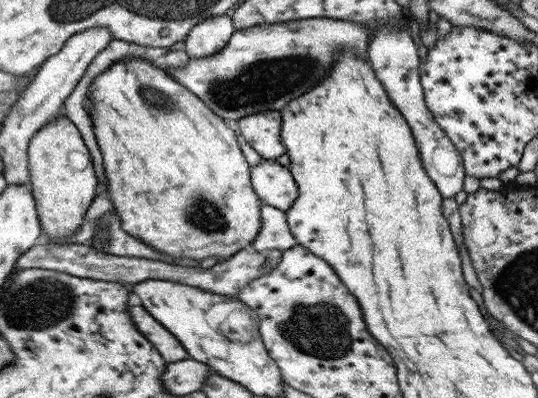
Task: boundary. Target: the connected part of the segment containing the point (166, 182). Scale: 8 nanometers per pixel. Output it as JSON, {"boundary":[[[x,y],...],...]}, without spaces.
{"boundary":[[[122,59],[118,63],[112,63],[110,67],[106,67],[102,73],[98,73],[93,78],[87,88],[86,96],[88,96],[88,102],[84,106],[90,117],[96,144],[102,154],[103,171],[107,181],[107,197],[113,207],[112,211],[119,219],[122,231],[144,242],[144,245],[152,247],[154,251],[173,257],[173,259],[188,257],[188,259],[201,260],[216,257],[220,262],[252,243],[260,229],[260,207],[264,203],[252,189],[249,180],[250,166],[240,152],[236,140],[237,135],[232,129],[226,127],[221,117],[214,115],[196,95],[190,93],[180,83],[176,83],[164,69],[152,66],[146,59]]]}

